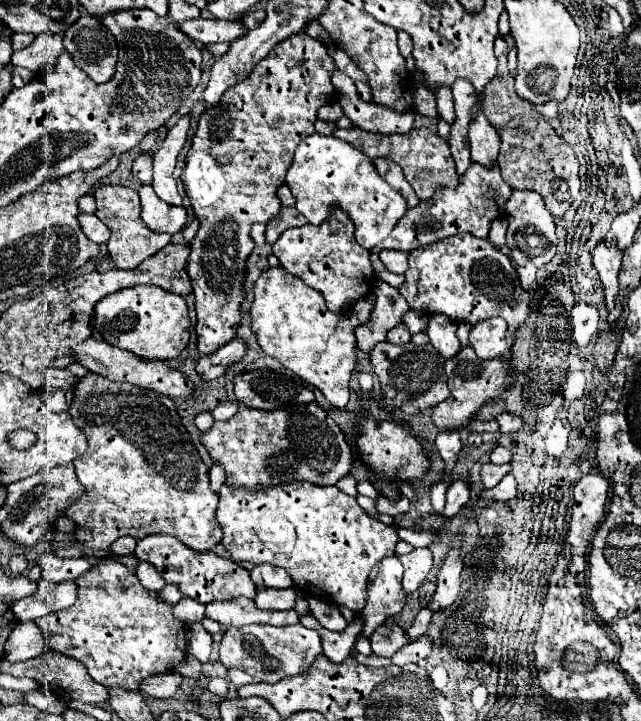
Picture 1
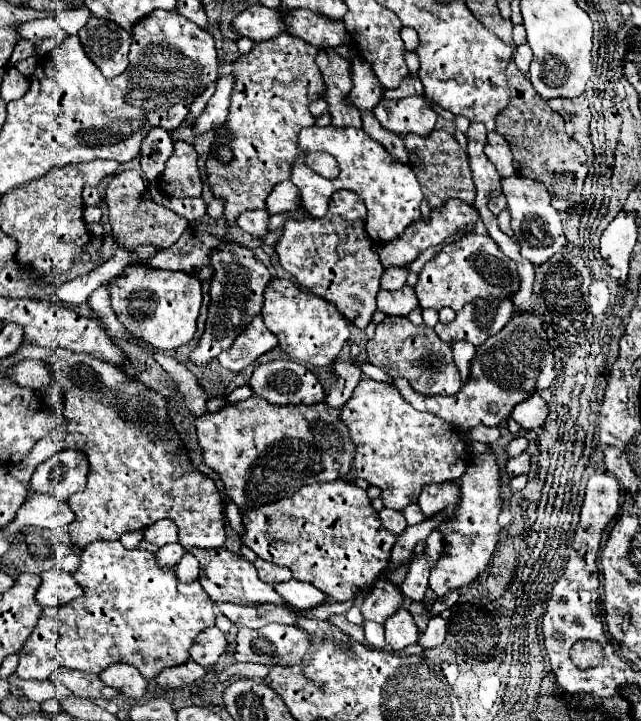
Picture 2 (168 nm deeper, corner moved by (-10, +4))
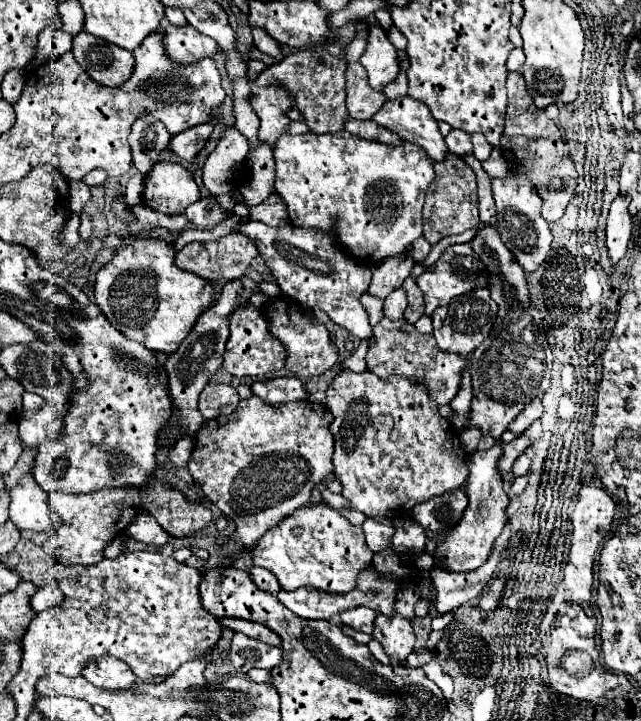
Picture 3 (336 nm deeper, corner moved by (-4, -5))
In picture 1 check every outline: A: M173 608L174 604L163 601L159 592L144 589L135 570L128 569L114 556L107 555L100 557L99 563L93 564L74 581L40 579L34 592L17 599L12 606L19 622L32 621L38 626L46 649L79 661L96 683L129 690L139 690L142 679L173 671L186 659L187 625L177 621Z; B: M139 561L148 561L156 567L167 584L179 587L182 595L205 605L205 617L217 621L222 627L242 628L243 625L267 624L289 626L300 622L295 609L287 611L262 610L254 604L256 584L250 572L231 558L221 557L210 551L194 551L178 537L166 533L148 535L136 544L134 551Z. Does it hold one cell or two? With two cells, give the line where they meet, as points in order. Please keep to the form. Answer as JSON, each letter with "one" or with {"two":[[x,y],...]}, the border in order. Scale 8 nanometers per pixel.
{"A":{"two":[[74,581],[73,583],[76,587],[75,601],[65,608],[36,618],[33,622]]},"B":{"two":[[252,600],[237,596],[227,600],[214,600],[205,605]]}}

